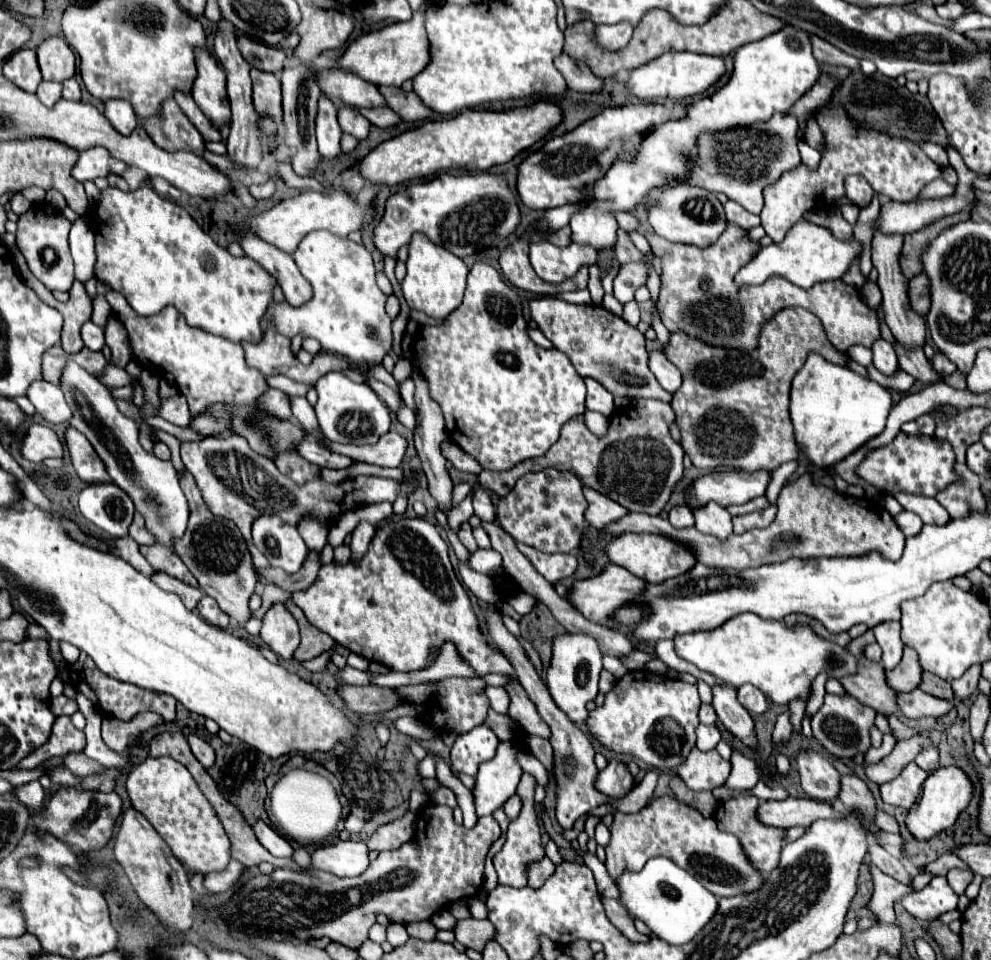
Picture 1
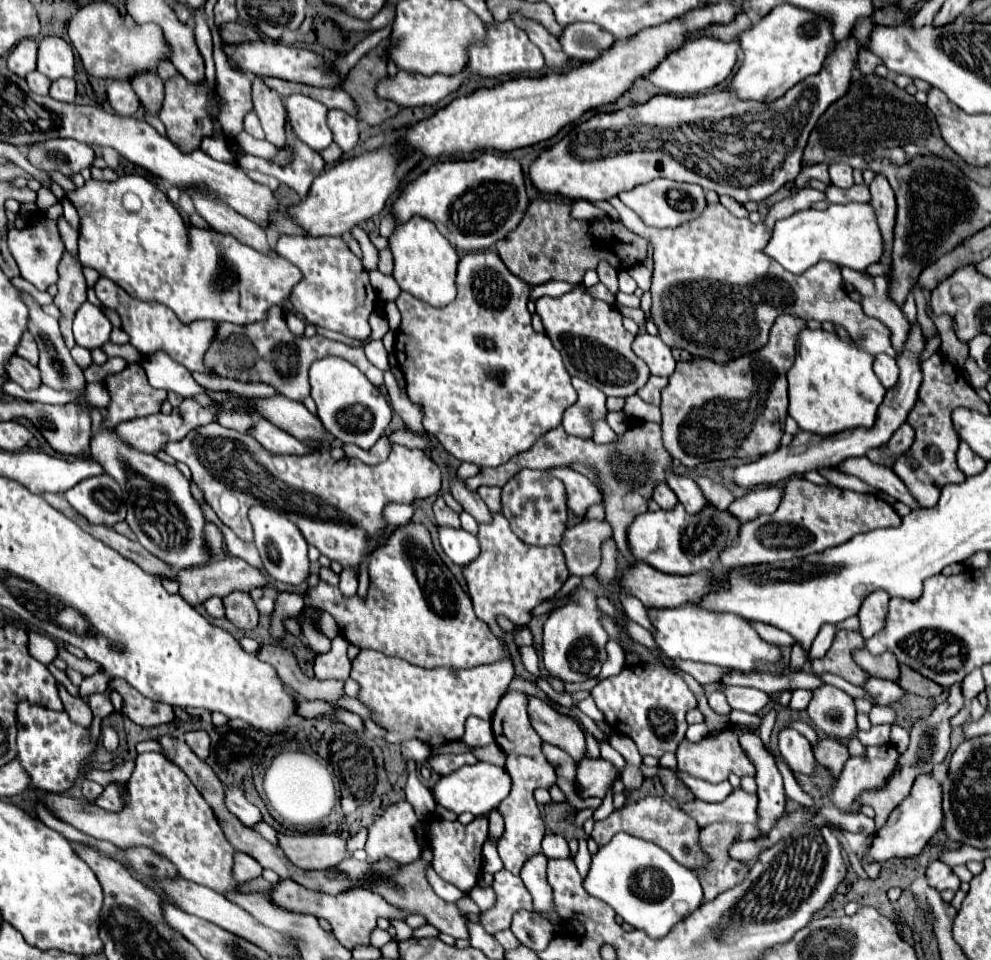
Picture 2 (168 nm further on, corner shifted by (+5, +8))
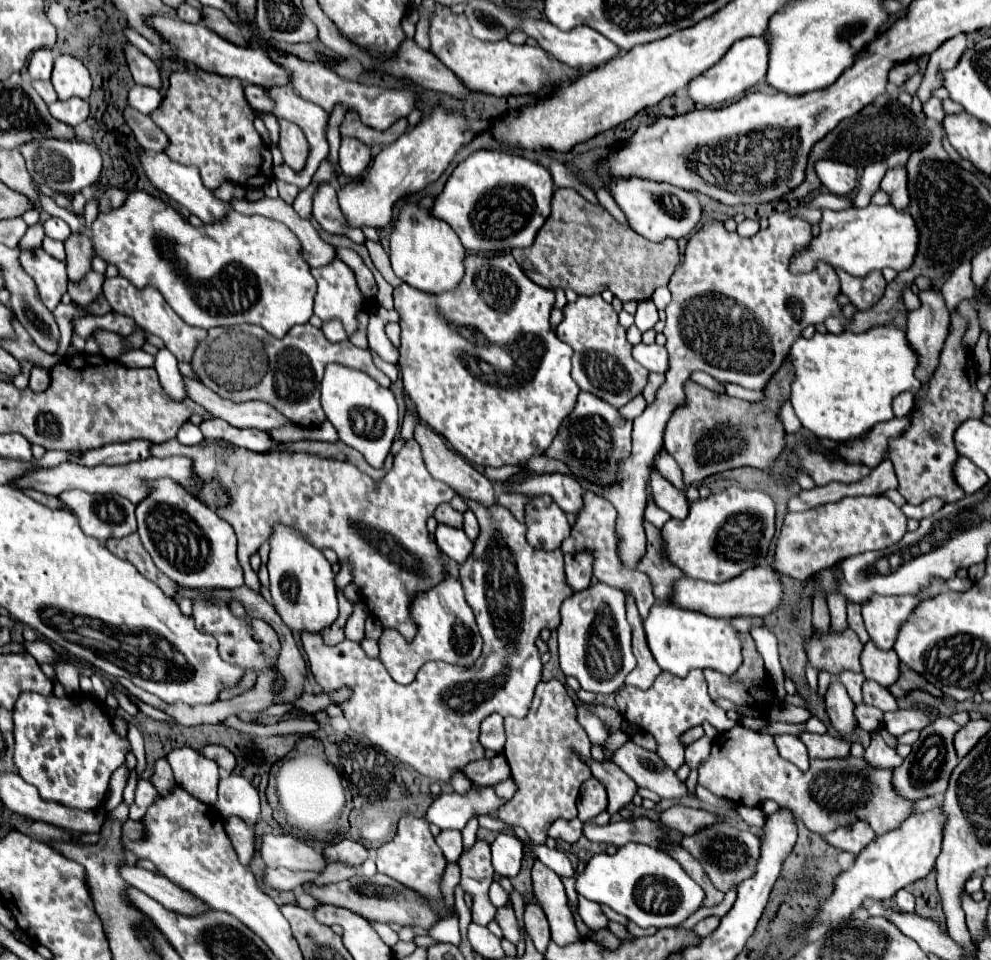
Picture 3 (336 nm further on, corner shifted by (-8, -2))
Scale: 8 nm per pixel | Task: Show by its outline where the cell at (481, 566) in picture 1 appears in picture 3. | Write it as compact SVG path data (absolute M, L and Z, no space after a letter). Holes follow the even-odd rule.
M438 525L436 529L436 545L456 563L466 561L466 557L470 557L470 549L474 545L474 541L470 541L466 537L466 533L462 533L462 529L454 529L454 527L446 527L446 525Z

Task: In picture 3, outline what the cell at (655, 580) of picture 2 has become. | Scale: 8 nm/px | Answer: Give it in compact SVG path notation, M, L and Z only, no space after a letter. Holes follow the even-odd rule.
M756 565L754 569L748 569L746 573L740 573L740 577L734 577L726 583L706 583L682 577L674 583L670 599L670 603L674 603L676 607L722 619L734 619L740 615L766 617L780 605L780 601L782 601L782 581L770 565L764 567Z

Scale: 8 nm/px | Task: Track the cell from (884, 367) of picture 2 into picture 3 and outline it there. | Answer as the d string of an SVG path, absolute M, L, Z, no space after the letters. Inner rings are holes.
M906 391L894 399L894 415L896 417L904 417L906 413L910 413L910 409L914 407L914 401L910 401L910 397L914 397L914 395L910 395L910 391Z

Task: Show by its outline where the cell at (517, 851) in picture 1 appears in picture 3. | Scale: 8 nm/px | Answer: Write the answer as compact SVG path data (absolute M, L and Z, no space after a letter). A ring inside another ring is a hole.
M552 679L536 685L530 711L524 719L504 719L504 755L518 789L514 797L500 807L498 819L506 821L510 827L522 827L526 831L528 841L524 843L524 855L532 859L536 859L532 845L546 843L546 829L550 829L558 817L571 820L578 815L576 801L580 785L592 777L588 765L582 761L582 757L590 757L590 739L586 737L586 731L582 731L582 725L578 725L576 711L576 703L568 695L566 687Z

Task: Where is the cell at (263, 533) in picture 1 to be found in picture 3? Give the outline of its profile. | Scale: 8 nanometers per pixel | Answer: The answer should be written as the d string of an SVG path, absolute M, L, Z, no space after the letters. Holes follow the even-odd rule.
M274 525L274 533L268 539L270 543L270 593L278 615L284 623L294 631L310 631L320 633L324 627L332 625L338 617L338 601L336 601L336 585L334 573L326 557L320 549L310 545L310 541L288 525Z

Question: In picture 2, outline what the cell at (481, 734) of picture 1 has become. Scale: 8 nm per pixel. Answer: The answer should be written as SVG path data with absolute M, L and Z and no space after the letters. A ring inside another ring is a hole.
M469 717L467 723L465 723L463 741L465 741L469 747L483 747L483 745L493 743L495 739L493 739L491 723L485 721L485 719L479 719L479 717Z

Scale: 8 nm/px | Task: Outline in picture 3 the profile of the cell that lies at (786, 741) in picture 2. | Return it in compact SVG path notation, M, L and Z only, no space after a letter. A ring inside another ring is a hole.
M776 735L774 737L776 747L780 751L780 755L794 763L800 771L808 771L810 769L810 757L806 753L806 745L802 745L802 741L796 735Z

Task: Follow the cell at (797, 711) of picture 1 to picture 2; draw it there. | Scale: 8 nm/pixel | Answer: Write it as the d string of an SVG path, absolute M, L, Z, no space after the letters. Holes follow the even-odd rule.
M795 641L793 649L791 649L791 669L793 669L793 671L801 669L801 667L805 665L807 657L809 657L809 653L801 647L801 643L799 643L799 641Z

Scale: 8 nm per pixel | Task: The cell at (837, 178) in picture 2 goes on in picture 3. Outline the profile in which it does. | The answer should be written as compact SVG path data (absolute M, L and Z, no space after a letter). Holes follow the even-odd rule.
M818 161L816 173L822 186L830 189L834 195L850 195L856 189L856 169L838 161Z

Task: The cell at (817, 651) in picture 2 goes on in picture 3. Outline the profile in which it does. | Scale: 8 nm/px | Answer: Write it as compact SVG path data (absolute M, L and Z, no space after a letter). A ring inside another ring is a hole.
M829 593L827 595L827 605L830 614L830 630L841 632L848 627L846 625L846 605L847 601L840 593Z

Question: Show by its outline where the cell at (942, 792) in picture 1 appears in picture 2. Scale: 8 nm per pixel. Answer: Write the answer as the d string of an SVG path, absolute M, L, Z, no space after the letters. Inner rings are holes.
M921 775L921 779L917 779L917 783L913 785L911 793L893 809L885 825L873 837L871 847L865 851L865 861L881 865L889 859L907 859L919 855L927 841L941 829L941 821L941 787L933 779L933 775Z

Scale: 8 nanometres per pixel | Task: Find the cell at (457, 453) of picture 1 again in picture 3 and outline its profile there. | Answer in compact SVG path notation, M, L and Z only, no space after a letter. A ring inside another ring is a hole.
M296 441L296 443L283 443L280 449L291 453L314 453L314 455L328 457L328 459L338 459L338 461L346 459L352 465L356 465L358 469L362 469L364 473L368 473L370 477L374 477L376 481L380 481L384 477L384 473L388 469L392 469L392 463L394 463L394 455L388 455L384 467L382 469L374 469L374 467L370 467L364 461L364 457L356 449L344 445L342 441L334 441L334 443L326 443L326 441Z

